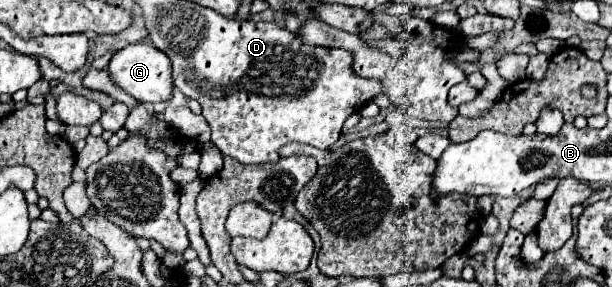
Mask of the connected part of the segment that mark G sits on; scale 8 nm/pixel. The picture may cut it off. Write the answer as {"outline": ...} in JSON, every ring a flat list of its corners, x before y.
{"outline":[[140,42,118,50,108,64,108,72,116,86,120,86,124,92,128,92,132,98,136,98,142,104,164,102,172,96,172,64,166,58,166,54,162,54,150,44]]}

